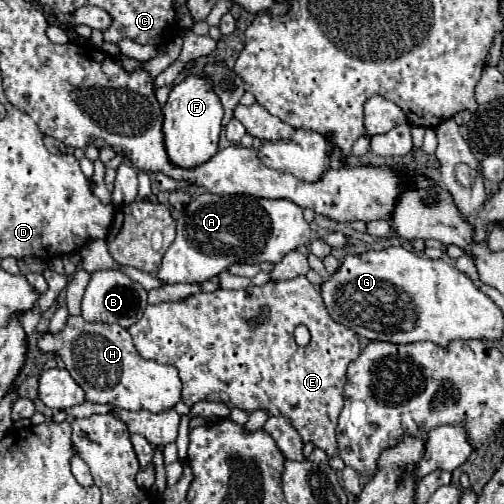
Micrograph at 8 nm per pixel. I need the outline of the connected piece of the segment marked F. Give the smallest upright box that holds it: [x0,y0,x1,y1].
[162,75,224,169]

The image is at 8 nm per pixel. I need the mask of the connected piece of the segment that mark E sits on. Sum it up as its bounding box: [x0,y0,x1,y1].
[128,275,360,459]

